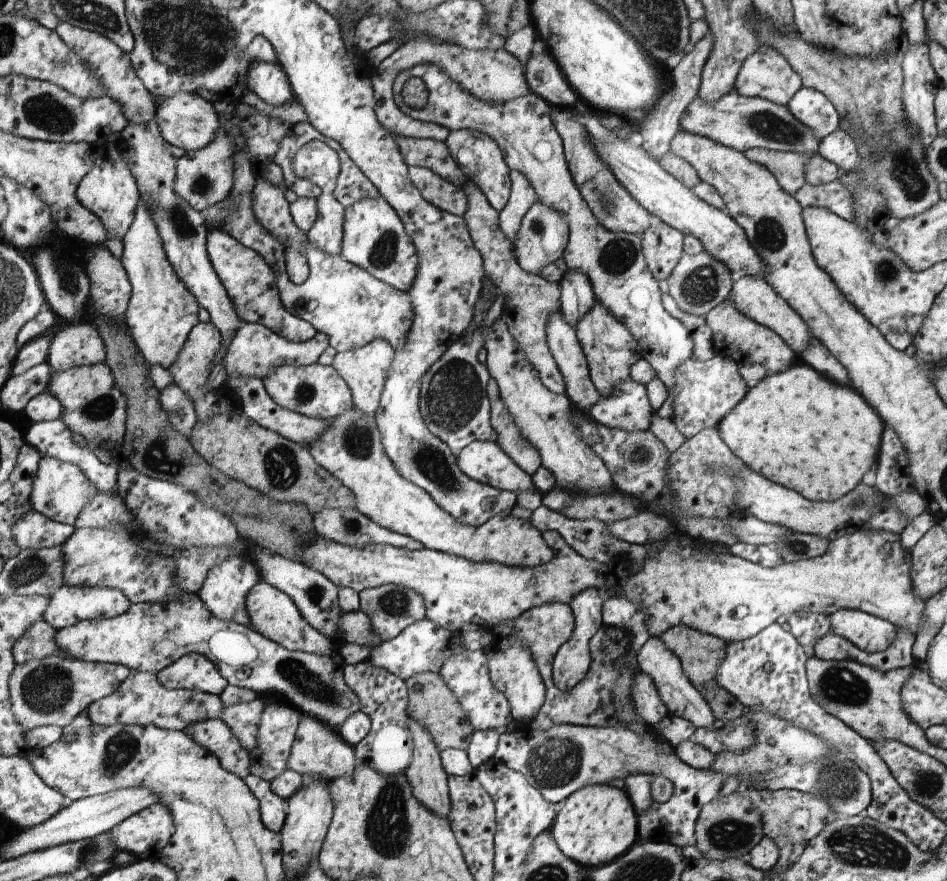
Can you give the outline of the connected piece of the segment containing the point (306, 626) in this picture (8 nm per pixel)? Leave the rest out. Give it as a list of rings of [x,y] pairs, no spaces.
[[[260,580],[255,584],[247,596],[246,606],[250,614],[251,628],[270,640],[276,641],[279,645],[283,645],[284,648],[292,651],[308,651],[327,657],[334,653],[331,649],[330,639],[304,618],[295,601],[287,593],[273,587],[266,581]]]

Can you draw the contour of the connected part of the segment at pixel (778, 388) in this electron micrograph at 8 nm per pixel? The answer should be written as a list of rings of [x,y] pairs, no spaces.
[[[796,360],[794,364],[788,367],[785,371],[779,373],[771,373],[766,375],[755,387],[748,388],[746,398],[730,412],[718,424],[720,436],[728,448],[732,449],[737,457],[743,460],[744,464],[748,465],[756,472],[762,473],[768,480],[775,481],[776,484],[784,485],[786,488],[799,492],[804,498],[811,501],[835,501],[846,493],[849,493],[860,481],[866,470],[877,462],[882,433],[886,429],[879,417],[879,414],[865,401],[865,399],[851,386],[844,386],[831,381],[828,377],[820,374],[812,367]]]

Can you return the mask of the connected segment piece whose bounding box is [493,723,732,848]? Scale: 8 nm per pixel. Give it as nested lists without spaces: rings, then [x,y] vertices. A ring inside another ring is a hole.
[[[523,723],[520,727],[516,727],[514,730],[506,731],[503,730],[502,735],[499,738],[498,748],[493,756],[495,759],[498,759],[500,762],[503,762],[508,768],[515,770],[516,772],[522,773],[530,782],[530,784],[536,786],[541,793],[543,793],[543,797],[552,804],[559,803],[564,799],[568,798],[568,795],[572,795],[574,792],[578,791],[579,788],[587,787],[588,785],[610,785],[614,780],[622,780],[622,784],[625,784],[625,780],[632,774],[650,774],[652,777],[664,777],[669,781],[672,781],[673,784],[673,793],[672,796],[665,803],[656,803],[652,802],[651,806],[647,808],[647,811],[642,811],[639,815],[639,835],[641,841],[667,841],[675,844],[680,848],[688,848],[694,847],[696,844],[696,836],[695,836],[695,824],[699,820],[699,816],[708,803],[711,802],[712,799],[718,795],[720,789],[722,788],[722,784],[727,777],[732,775],[727,775],[726,773],[719,773],[714,769],[695,769],[692,765],[686,764],[683,760],[680,760],[680,757],[670,750],[670,746],[664,742],[664,744],[654,744],[655,735],[651,732],[644,734],[642,736],[640,733],[637,733],[630,728],[624,727],[587,727],[573,724],[557,724],[552,725],[544,730],[534,730],[530,723]]]

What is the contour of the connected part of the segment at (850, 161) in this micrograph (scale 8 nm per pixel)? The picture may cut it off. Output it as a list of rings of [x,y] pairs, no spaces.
[[[840,128],[819,142],[817,153],[845,172],[856,169],[860,160],[855,140],[848,131]]]

